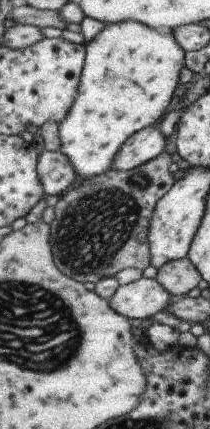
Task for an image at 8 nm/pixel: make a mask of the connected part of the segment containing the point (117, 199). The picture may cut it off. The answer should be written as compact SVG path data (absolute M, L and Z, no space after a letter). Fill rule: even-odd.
M164 152L129 171L111 170L92 180L86 178L62 194L54 206L55 217L50 223L50 240L58 268L66 273L66 276L82 284L93 282L96 285L103 278L114 277L125 268L146 270L152 265L153 251L150 250L149 234L154 209L177 181L175 174L170 172L170 164L172 156Z

